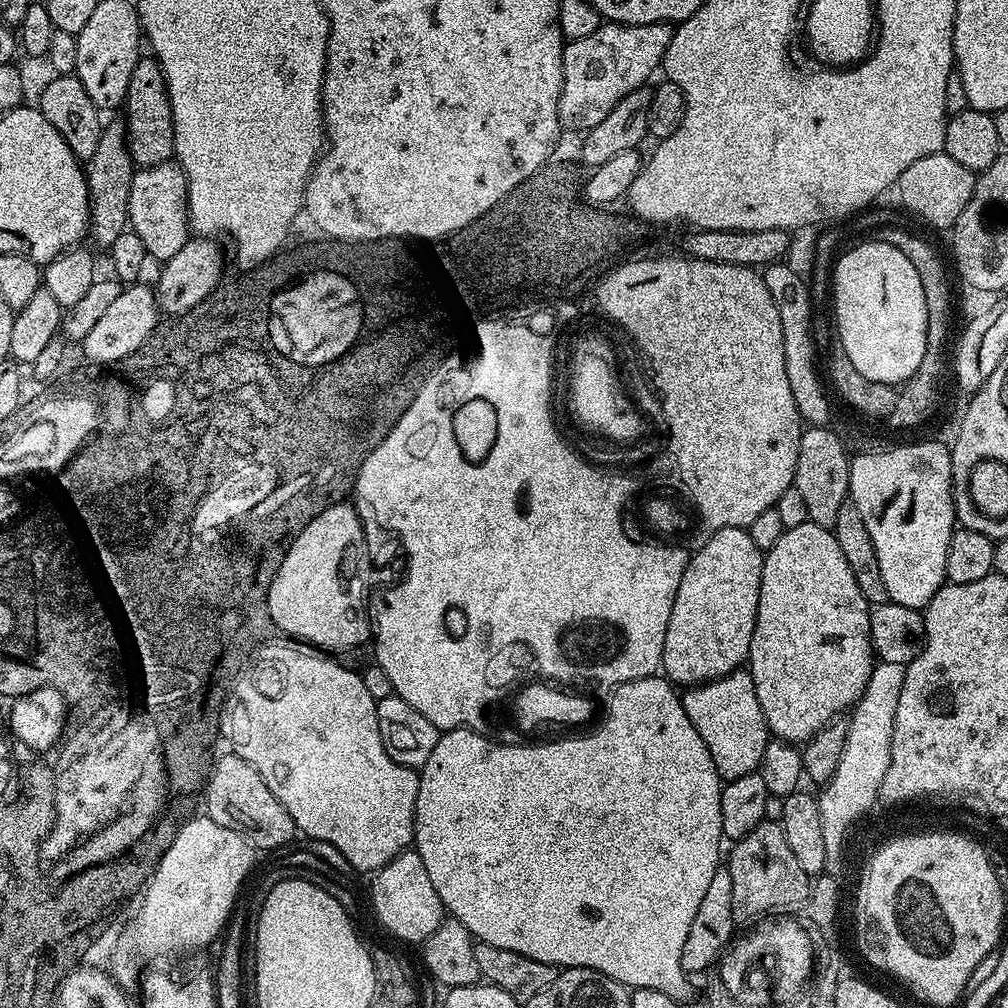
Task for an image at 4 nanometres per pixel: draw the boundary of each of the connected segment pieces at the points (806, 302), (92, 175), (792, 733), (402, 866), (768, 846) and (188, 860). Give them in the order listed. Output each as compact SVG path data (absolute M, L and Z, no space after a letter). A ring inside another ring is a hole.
M777 262L767 265L762 275L774 302L778 306L778 316L782 322L784 353L786 354L786 374L790 378L790 390L794 390L794 402L800 411L801 421L808 426L824 426L828 421L828 396L820 385L820 376L816 373L816 344L812 341L812 308L814 297L810 284L788 265Z
M123 122L108 123L101 129L98 147L87 161L85 176L88 184L90 238L104 250L109 249L122 232L127 229L130 182L136 165L127 145L127 125Z
M811 522L802 526L786 528L782 538L778 538L778 542L774 542L772 549L764 553L760 597L758 598L758 610L756 611L754 634L746 661L746 670L754 678L754 690L758 690L758 706L762 706L762 714L768 723L769 733L775 739L787 741L795 746L803 745L818 730L822 730L825 724L833 718L847 713L859 702L860 696L866 690L868 679L874 667L871 616L868 599L864 597L862 590L858 590L858 582L854 582L854 570L850 570L850 562L846 562L846 554L842 554L842 546L838 546L835 531Z
M405 850L398 853L385 868L375 873L373 880L376 881L372 884L372 908L376 911L381 926L390 935L397 936L408 944L420 946L445 920L444 904L438 898L438 890L434 890L434 882L430 882L426 865L416 851Z
M764 820L750 834L746 834L731 845L732 853L727 853L726 867L730 880L734 882L734 918L737 922L752 920L755 916L764 916L767 912L780 912L776 914L792 914L795 908L803 909L808 902L810 891L810 878L802 865L794 859L790 845L786 843L786 834L779 822Z
M207 815L193 818L182 838L184 864L173 862L168 865L163 881L153 886L135 925L128 928L127 935L115 941L110 975L121 988L131 990L135 984L137 987L145 971L144 962L153 956L196 952L221 939L234 915L232 907L240 896L240 887L252 872L252 848L248 842L245 833L219 825ZM142 942L148 950L138 952ZM134 951L138 953L134 954Z

